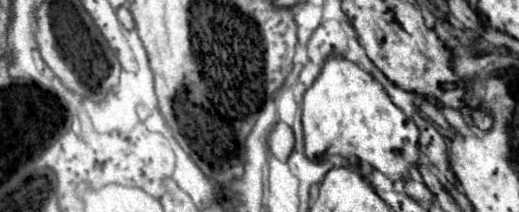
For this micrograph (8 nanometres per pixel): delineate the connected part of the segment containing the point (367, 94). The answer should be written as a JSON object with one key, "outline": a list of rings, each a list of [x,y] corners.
{"outline":[[[329,54],[319,76],[303,96],[303,132],[305,132],[305,154],[309,160],[325,160],[331,154],[341,154],[345,158],[357,156],[359,160],[369,162],[371,166],[375,166],[393,180],[407,178],[409,166],[417,166],[419,162],[417,126],[409,122],[409,118],[391,102],[385,88],[371,74],[367,74],[355,62],[351,62],[341,54]]]}

